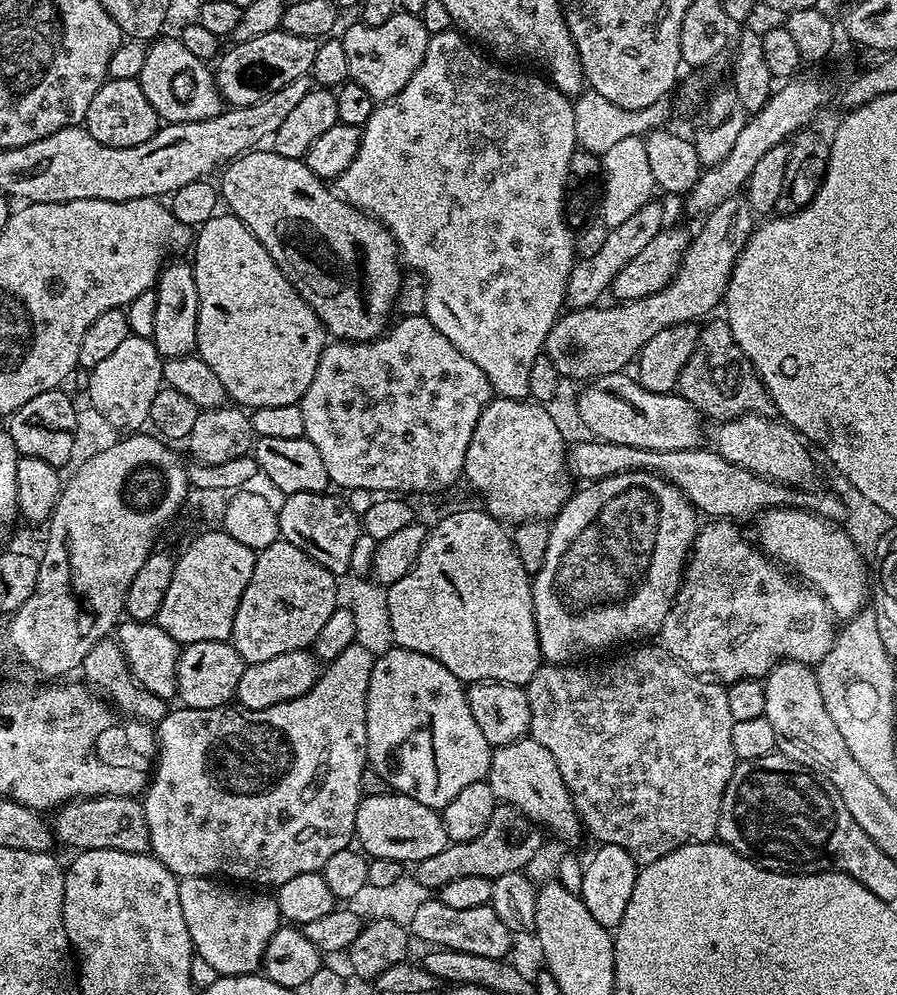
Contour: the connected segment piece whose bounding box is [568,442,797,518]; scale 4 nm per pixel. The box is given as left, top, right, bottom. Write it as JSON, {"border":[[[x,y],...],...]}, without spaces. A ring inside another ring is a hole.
{"border":[[[576,444],[568,448],[568,471],[573,477],[581,476],[584,482],[604,480],[623,472],[655,472],[669,480],[683,494],[697,513],[708,518],[755,517],[770,509],[792,506],[797,503],[797,493],[786,484],[777,484],[765,476],[755,476],[750,470],[734,466],[711,447],[701,446],[686,450],[655,452],[625,444]]]}

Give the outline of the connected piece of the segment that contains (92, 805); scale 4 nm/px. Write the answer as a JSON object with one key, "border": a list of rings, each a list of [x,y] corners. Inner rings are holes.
{"border":[[[93,796],[61,805],[52,818],[53,833],[74,850],[112,849],[146,854],[150,850],[149,827],[143,803],[131,796]]]}

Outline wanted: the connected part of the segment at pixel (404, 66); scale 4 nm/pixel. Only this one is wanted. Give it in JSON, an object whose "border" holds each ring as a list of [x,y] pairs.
{"border":[[[398,10],[382,26],[370,28],[363,22],[355,22],[342,33],[346,46],[346,62],[350,66],[348,79],[353,80],[370,98],[383,102],[397,96],[410,82],[414,70],[422,66],[430,33],[422,26],[419,15]]]}

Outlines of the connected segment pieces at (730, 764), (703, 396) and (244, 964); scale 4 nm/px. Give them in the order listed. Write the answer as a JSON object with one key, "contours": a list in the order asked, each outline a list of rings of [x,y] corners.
{"contours":[[[[644,642],[639,646],[629,647],[632,648],[629,652],[624,652],[613,660],[604,660],[601,664],[588,664],[585,668],[576,668],[580,666],[575,663],[544,662],[528,679],[526,685],[530,702],[528,730],[531,739],[546,746],[546,750],[554,754],[554,762],[558,762],[558,774],[562,774],[562,782],[566,782],[566,790],[570,790],[570,798],[574,802],[577,814],[580,815],[583,831],[587,835],[589,832],[600,844],[622,846],[622,850],[626,850],[626,854],[634,858],[637,866],[658,862],[658,858],[687,844],[706,844],[717,839],[716,831],[722,810],[722,798],[738,763],[734,754],[734,742],[730,742],[734,722],[730,718],[728,699],[726,699],[727,687],[715,679],[697,676],[695,672],[678,663],[659,643],[652,643],[656,642]]],[[[711,320],[700,328],[699,345],[694,354],[690,354],[686,366],[682,366],[678,381],[679,395],[685,396],[705,417],[713,416],[716,422],[723,421],[725,417],[749,414],[772,416],[772,397],[746,354],[742,354],[733,325],[729,321],[727,324],[724,320]]],[[[181,876],[178,880],[178,903],[182,905],[182,918],[186,918],[195,955],[210,962],[220,976],[259,973],[266,948],[282,925],[275,895],[263,896],[260,890],[239,892],[236,888],[211,876]]]]}

